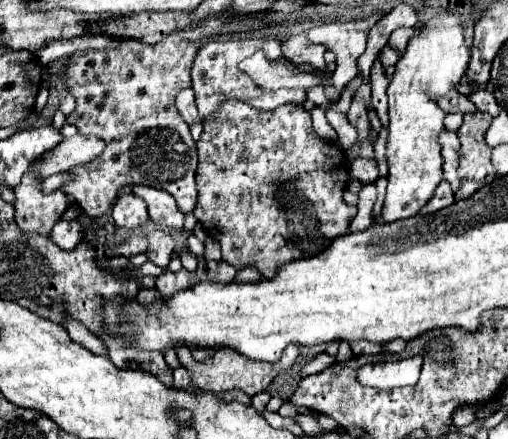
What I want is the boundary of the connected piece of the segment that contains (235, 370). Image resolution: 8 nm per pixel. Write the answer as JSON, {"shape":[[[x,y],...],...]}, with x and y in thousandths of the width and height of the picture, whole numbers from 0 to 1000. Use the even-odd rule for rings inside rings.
{"shape":[[[567,786],[559,795],[559,804],[555,804],[555,818],[547,827],[539,827],[539,831],[516,827],[516,822],[492,822],[492,818],[476,813],[472,804],[449,795],[449,790],[437,790],[437,795],[421,800],[417,813],[406,818],[406,822],[382,822],[374,795],[366,795],[366,790],[346,795],[346,804],[350,804],[354,827],[362,836],[370,836],[370,845],[378,854],[382,882],[390,882],[394,891],[406,891],[406,895],[441,895],[441,891],[465,886],[465,891],[484,895],[488,904],[500,904],[504,895],[524,891],[524,882],[539,868],[543,854],[551,854],[551,845],[563,845],[563,841],[571,841],[579,831],[579,822],[587,813],[587,790],[583,786]]]}

